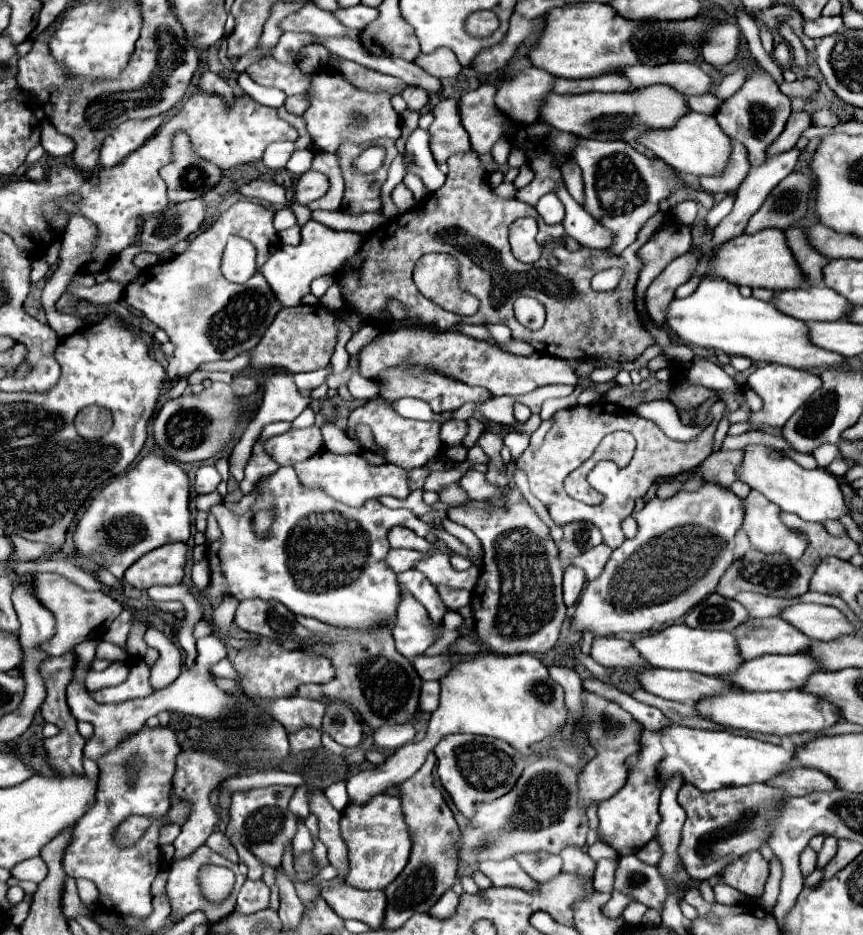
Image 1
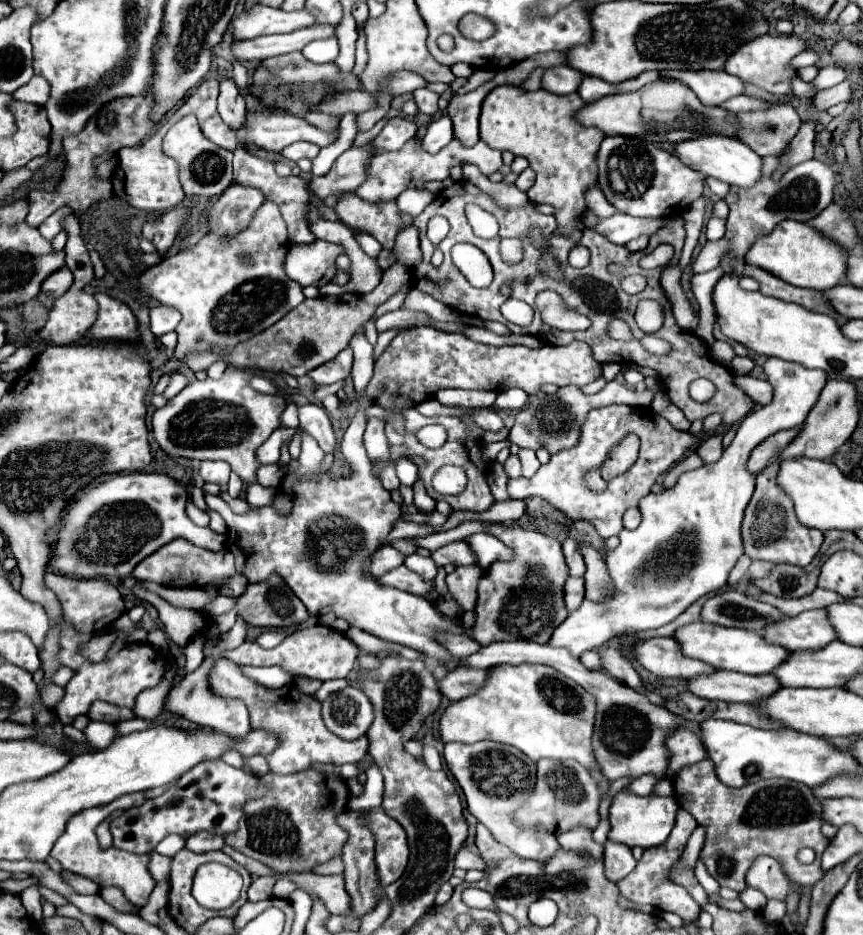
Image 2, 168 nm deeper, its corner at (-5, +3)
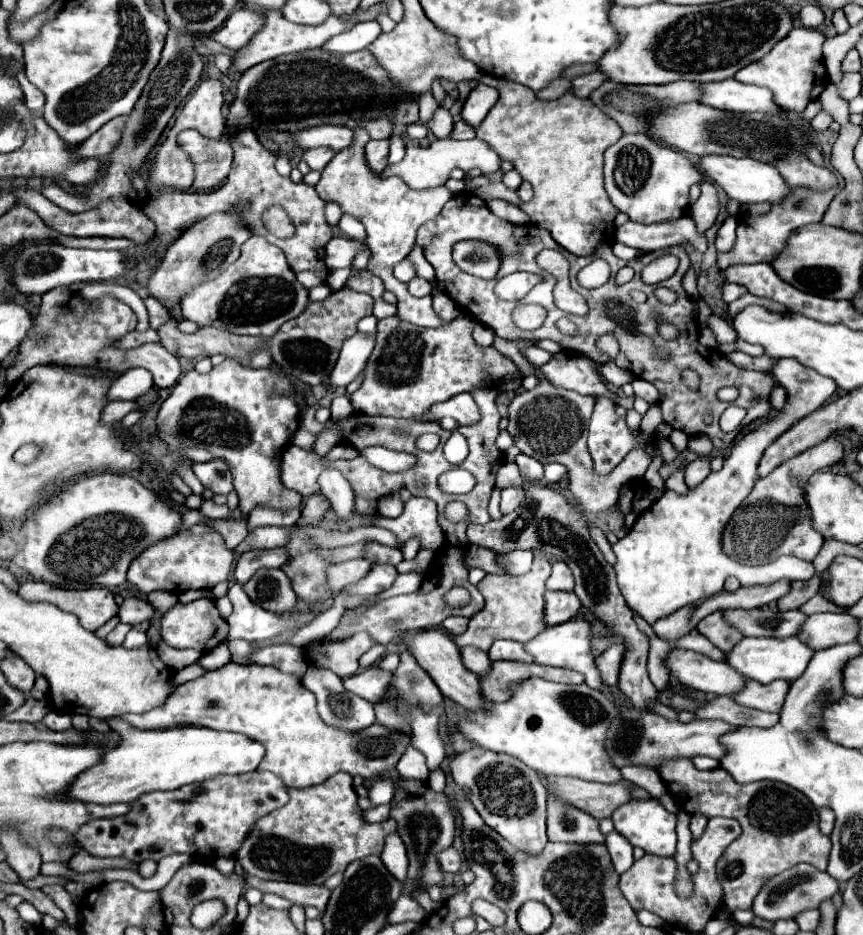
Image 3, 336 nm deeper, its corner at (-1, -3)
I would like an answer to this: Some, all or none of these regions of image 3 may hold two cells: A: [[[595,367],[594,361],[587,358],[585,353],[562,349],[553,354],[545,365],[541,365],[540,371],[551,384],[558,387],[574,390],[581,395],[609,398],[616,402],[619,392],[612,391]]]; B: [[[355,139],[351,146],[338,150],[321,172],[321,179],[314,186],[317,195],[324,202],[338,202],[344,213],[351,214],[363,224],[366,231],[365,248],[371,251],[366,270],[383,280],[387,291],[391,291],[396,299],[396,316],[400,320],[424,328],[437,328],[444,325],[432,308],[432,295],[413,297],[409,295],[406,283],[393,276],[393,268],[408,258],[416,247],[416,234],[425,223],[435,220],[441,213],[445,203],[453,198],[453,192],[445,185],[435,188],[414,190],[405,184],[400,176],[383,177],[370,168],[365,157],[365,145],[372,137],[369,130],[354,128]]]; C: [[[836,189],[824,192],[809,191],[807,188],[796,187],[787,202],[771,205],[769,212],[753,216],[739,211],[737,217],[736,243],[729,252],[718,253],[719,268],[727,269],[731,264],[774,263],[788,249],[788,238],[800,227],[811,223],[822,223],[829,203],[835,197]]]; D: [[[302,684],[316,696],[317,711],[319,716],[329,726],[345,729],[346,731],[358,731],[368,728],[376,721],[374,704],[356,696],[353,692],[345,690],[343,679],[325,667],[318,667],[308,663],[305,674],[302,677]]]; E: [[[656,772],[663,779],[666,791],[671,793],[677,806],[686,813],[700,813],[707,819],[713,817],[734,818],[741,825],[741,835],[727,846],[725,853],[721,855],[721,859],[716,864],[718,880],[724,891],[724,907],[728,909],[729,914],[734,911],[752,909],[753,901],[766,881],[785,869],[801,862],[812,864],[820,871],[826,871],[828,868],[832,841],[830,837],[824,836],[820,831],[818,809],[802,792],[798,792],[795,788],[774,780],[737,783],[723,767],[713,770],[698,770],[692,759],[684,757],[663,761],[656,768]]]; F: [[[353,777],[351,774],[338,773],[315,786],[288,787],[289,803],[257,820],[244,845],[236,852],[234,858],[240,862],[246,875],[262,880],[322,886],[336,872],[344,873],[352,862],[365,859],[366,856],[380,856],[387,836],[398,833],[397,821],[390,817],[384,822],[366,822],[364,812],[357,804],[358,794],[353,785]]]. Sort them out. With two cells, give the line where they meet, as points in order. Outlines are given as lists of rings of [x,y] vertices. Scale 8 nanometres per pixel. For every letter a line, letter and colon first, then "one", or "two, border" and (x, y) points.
A: one
B: one
C: one
D: one
E: one
F: one

